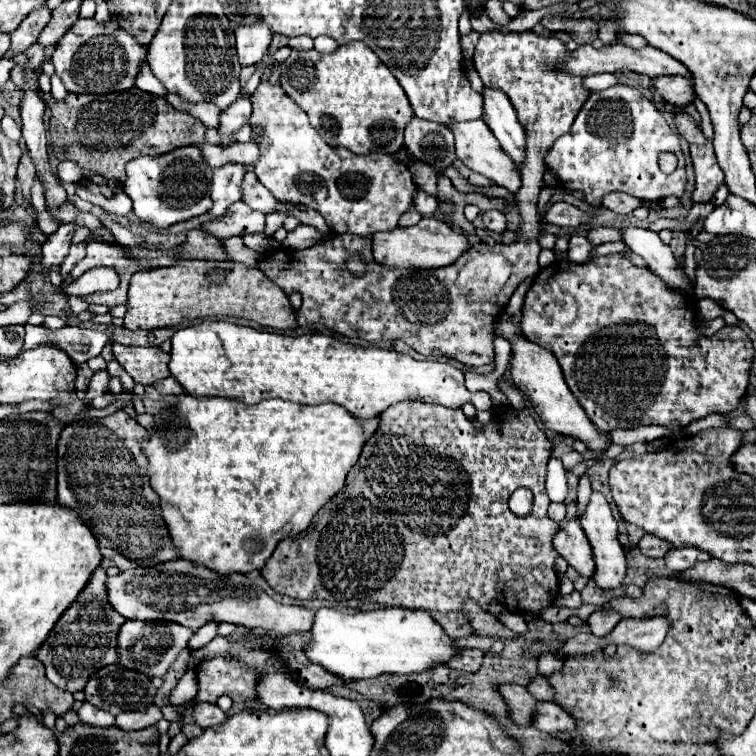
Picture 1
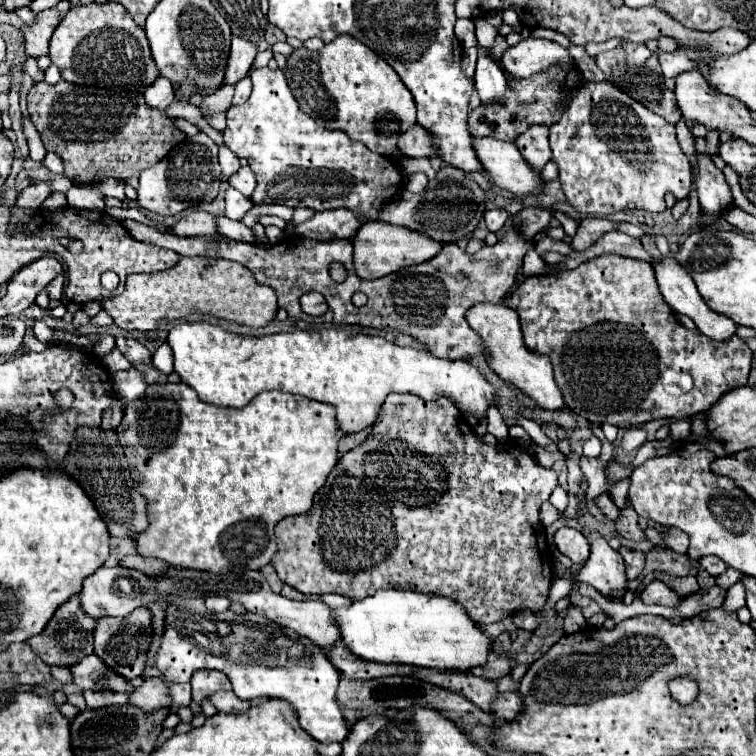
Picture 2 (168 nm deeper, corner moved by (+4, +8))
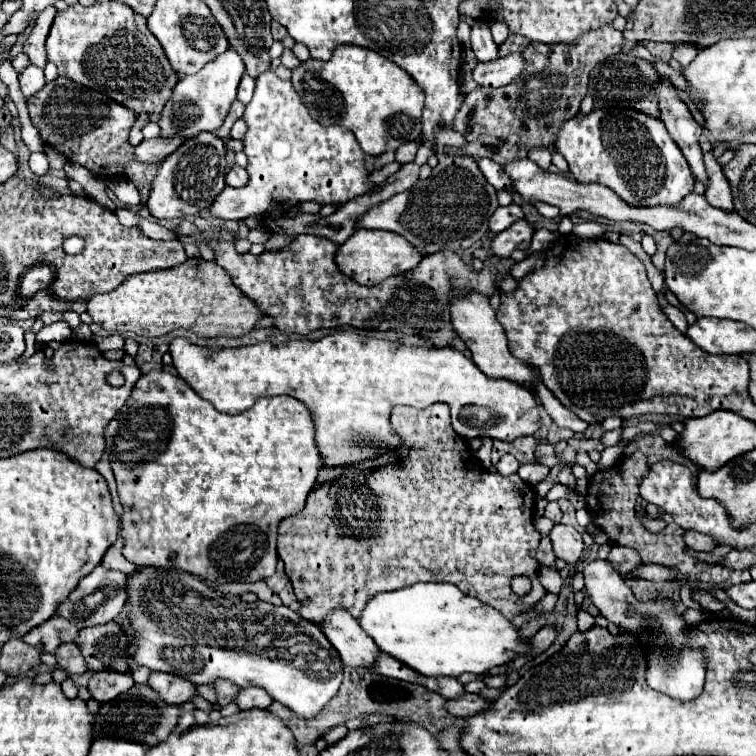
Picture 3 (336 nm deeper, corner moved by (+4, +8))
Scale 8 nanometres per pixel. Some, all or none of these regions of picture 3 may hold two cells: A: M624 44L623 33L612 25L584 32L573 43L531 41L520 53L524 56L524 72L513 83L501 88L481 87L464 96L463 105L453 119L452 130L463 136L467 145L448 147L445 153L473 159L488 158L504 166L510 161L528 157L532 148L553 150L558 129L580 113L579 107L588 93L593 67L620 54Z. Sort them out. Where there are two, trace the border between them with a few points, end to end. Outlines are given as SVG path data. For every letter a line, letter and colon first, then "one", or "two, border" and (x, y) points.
A: one

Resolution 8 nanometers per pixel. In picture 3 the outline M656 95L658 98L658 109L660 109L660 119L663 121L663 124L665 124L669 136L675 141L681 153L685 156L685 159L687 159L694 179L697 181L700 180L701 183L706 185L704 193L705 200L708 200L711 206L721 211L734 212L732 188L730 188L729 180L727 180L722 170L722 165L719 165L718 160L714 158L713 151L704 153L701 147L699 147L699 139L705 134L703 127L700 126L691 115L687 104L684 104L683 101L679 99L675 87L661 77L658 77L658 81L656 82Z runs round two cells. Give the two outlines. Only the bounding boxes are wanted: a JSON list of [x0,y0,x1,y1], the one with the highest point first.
[[656,77,708,185],[704,151,734,212]]

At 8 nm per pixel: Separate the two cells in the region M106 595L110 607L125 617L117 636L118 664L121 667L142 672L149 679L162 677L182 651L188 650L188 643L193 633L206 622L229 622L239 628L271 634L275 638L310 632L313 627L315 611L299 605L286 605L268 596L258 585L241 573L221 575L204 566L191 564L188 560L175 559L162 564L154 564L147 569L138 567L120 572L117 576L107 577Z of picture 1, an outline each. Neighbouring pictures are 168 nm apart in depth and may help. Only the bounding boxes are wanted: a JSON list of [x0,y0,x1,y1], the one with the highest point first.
[[106,559,316,638],[117,620,193,679]]

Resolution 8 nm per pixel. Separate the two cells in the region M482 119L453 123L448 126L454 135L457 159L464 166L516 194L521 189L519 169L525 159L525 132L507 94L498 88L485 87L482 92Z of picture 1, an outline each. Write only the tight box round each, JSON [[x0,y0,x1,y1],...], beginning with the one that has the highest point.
[[482,87,525,169],[448,119,522,194]]

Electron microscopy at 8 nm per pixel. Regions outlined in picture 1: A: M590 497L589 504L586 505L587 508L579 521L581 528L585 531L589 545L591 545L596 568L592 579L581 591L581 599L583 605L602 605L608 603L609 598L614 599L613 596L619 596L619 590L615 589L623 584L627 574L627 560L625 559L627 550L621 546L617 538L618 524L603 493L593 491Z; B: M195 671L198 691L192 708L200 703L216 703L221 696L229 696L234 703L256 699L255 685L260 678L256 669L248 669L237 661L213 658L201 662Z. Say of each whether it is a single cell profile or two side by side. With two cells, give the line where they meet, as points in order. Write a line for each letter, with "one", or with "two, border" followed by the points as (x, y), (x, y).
A: two, border (592, 578), (602, 590), (614, 590)
B: one

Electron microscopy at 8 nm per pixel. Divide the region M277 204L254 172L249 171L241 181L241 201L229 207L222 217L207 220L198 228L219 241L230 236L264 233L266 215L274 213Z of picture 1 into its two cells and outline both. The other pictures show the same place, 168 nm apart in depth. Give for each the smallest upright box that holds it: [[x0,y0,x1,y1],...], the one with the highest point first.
[[241,171,278,215],[198,201,265,241]]

